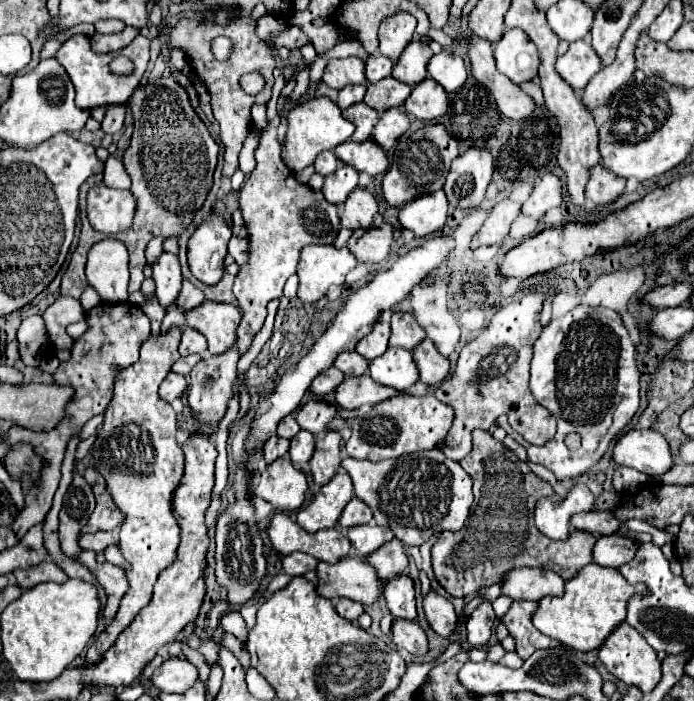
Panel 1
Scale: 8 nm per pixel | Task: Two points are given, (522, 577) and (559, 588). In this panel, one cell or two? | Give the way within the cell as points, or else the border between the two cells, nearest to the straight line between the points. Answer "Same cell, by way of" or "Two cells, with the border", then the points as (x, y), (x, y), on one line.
Same cell, by way of (524, 577)

